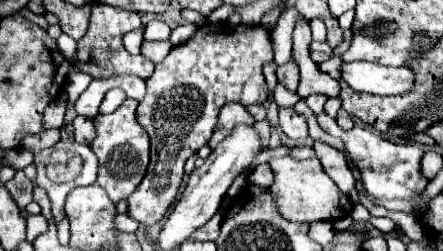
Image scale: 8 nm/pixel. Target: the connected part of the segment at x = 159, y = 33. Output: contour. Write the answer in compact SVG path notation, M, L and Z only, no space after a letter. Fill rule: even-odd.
M153 20L145 26L144 39L148 41L164 41L168 40L170 28L166 26L166 22L162 20Z

